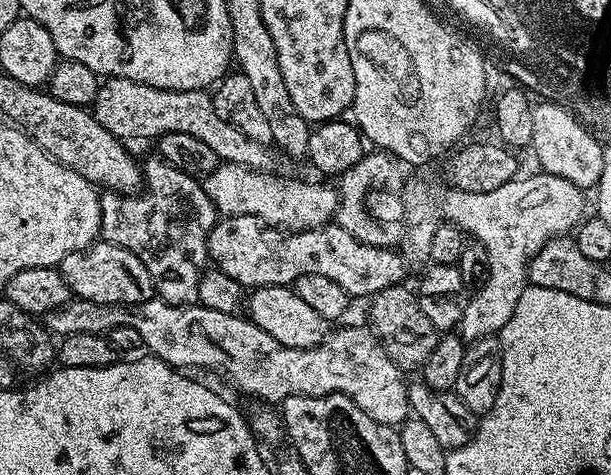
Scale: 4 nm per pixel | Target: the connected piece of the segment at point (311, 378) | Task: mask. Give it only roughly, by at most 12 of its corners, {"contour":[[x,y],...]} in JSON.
{"contour":[[72,298],[51,337],[132,326],[179,370],[215,368],[259,401],[351,396],[381,424],[408,380],[369,327],[289,348],[242,314]]}

